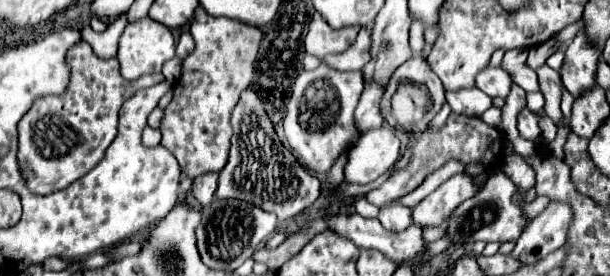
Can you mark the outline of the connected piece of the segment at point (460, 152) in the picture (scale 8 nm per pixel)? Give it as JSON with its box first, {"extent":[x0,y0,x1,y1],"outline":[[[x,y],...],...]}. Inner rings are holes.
{"extent":[365,114,503,208],"outline":[[[451,114],[447,118],[447,124],[441,130],[423,132],[421,140],[413,148],[413,154],[411,154],[411,160],[407,162],[407,166],[393,172],[389,176],[389,180],[385,180],[379,188],[369,190],[365,194],[365,200],[381,208],[381,206],[409,194],[411,190],[415,190],[431,172],[441,168],[451,158],[457,158],[463,164],[467,164],[467,162],[485,162],[485,166],[493,166],[495,162],[499,162],[499,156],[503,156],[503,154],[501,154],[501,132],[497,128],[487,126],[477,116],[469,118],[469,116],[463,116],[463,114]]]}

